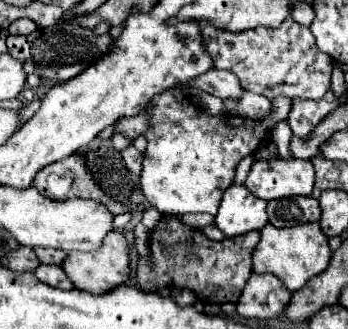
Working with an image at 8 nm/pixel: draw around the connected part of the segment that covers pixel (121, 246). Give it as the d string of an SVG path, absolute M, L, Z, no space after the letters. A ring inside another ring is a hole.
M111 230L109 236L105 236L105 240L101 242L101 248L97 248L97 252L71 252L65 258L65 264L61 264L61 268L65 268L65 274L69 276L69 280L73 280L75 288L89 290L95 294L107 292L119 284L125 284L129 278L127 240L121 232Z

